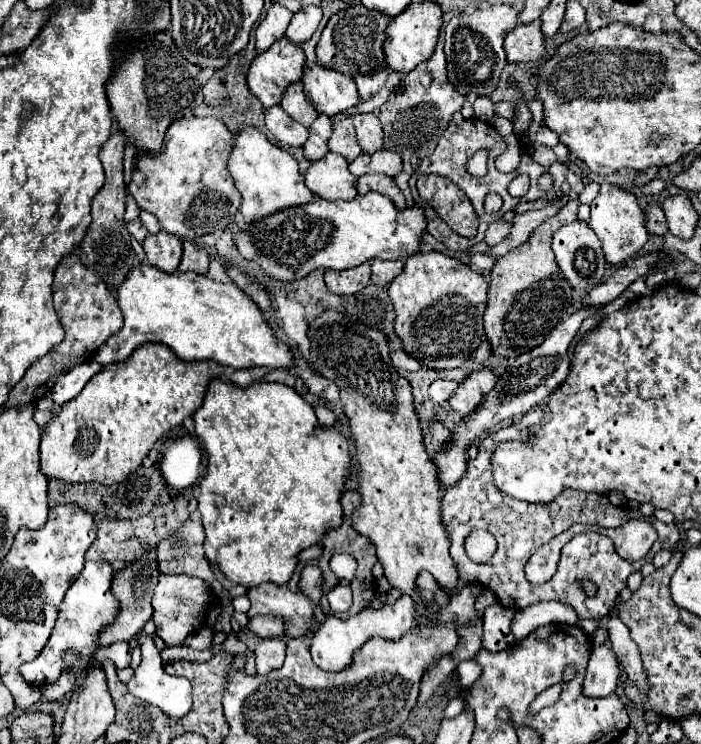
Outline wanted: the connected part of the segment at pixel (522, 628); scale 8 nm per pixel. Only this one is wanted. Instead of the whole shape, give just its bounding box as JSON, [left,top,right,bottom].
[512,601,578,641]

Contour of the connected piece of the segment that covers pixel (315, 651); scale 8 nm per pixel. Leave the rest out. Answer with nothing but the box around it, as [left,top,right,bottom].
[310,597,424,671]

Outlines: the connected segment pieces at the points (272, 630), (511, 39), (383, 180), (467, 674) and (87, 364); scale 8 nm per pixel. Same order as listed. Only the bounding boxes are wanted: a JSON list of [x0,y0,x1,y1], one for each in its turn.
[[248,615,284,639],[504,21,546,63],[358,173,406,209],[457,661,482,689],[52,359,102,407]]

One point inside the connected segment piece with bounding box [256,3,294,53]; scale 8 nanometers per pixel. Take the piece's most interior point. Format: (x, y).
(273, 26)

